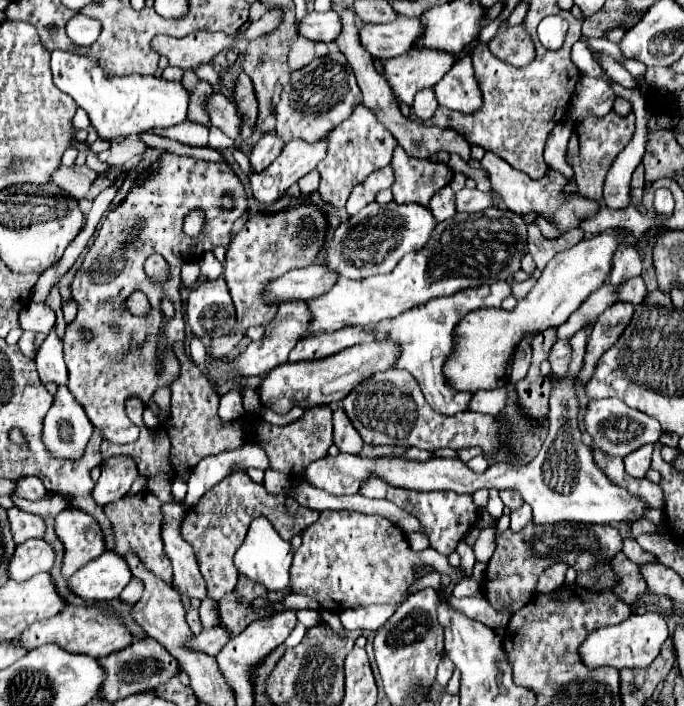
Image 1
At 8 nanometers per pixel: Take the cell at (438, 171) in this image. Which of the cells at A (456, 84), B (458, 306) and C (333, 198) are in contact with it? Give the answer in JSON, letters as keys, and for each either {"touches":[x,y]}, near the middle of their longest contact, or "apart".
{"A":"apart","B":"apart","C":{"touches":[393,154]}}

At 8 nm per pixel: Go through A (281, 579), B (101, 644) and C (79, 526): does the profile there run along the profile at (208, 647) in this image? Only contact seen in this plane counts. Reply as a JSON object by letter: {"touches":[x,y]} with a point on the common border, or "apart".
{"A":"apart","B":"apart","C":"apart"}

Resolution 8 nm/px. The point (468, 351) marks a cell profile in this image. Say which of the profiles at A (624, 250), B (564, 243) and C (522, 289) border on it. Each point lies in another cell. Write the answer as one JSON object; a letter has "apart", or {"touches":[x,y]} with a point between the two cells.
{"A":{"touches":[612,257]},"B":{"touches":[563,251]},"C":{"touches":[528,291]}}

